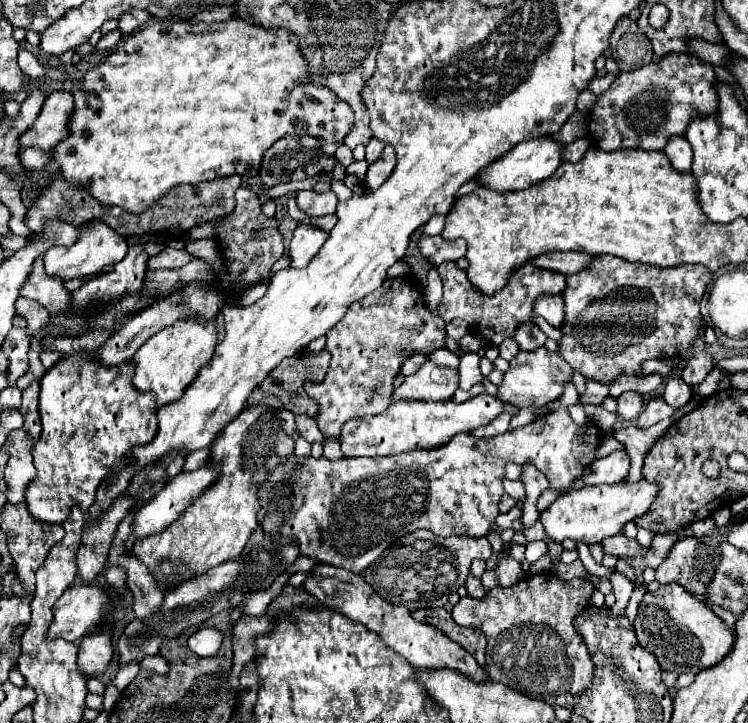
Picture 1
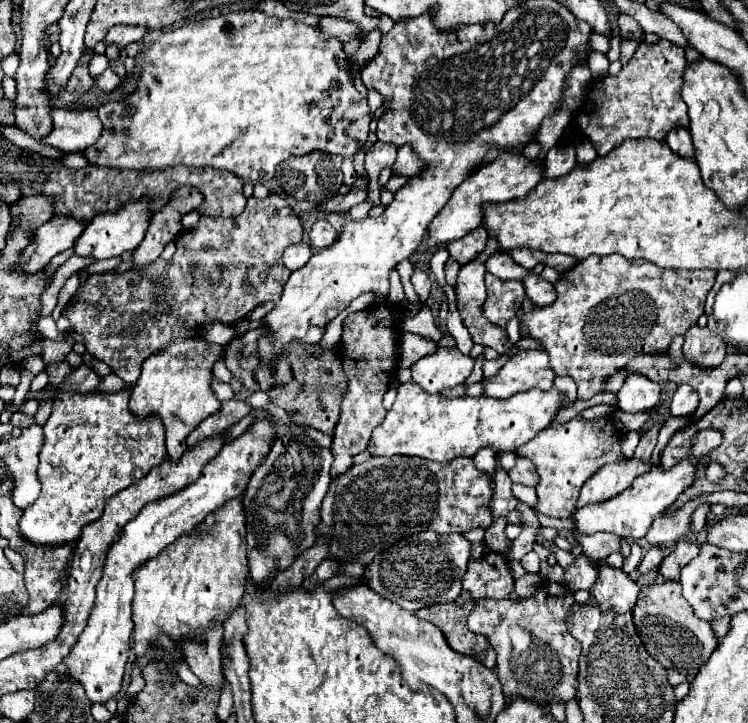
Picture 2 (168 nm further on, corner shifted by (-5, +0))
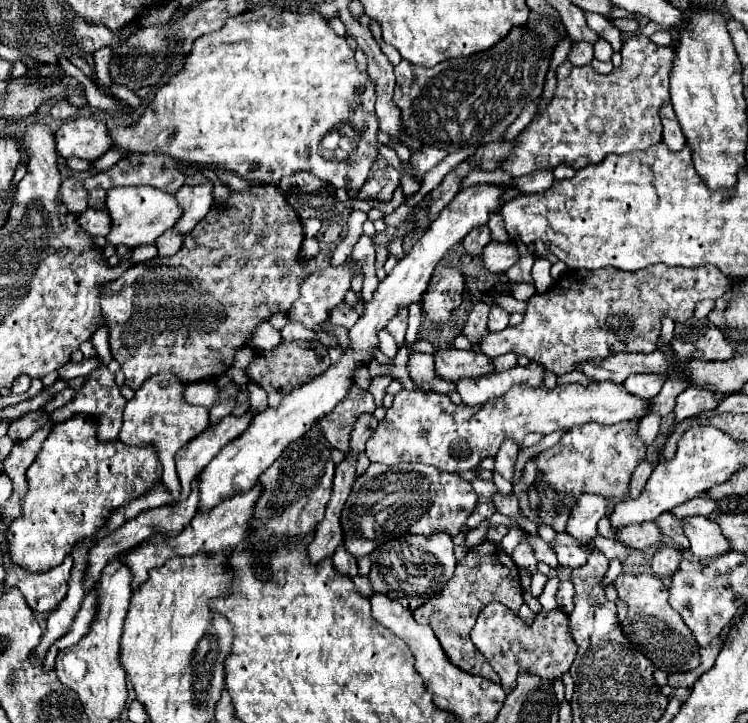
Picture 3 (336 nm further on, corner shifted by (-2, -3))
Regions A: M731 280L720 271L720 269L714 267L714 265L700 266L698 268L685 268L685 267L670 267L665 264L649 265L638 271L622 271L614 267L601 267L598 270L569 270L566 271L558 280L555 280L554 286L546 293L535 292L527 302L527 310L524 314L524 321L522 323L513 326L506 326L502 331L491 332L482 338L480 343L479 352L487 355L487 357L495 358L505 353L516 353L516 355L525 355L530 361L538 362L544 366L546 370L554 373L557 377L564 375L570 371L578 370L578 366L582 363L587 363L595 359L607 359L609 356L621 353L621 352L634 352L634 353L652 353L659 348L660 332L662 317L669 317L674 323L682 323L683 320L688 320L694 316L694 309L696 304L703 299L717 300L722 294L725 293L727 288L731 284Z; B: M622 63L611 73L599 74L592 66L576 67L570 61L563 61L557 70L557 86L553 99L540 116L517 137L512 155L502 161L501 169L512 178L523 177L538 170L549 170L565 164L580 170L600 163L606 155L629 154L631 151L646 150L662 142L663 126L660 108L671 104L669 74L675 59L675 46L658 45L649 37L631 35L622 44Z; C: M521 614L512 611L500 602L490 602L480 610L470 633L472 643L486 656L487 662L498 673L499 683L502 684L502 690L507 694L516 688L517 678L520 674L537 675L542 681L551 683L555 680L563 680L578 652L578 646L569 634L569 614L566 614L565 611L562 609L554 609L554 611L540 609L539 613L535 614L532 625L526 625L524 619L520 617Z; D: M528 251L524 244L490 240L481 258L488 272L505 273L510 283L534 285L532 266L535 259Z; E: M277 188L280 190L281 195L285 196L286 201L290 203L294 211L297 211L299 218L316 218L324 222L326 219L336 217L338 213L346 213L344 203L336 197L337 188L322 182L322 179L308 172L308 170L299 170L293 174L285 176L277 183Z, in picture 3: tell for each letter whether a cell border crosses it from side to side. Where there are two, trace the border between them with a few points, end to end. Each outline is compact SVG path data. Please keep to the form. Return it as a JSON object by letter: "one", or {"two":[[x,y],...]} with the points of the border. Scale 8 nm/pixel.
{"A":"one","B":"one","C":"one","D":{"two":[[517,244],[518,260],[504,272]]},"E":"one"}

